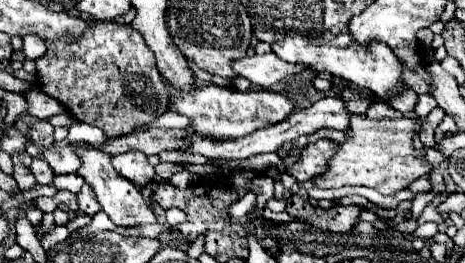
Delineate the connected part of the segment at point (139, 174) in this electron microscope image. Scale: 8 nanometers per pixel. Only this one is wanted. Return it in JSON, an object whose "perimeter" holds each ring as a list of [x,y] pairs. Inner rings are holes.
{"perimeter":[[[141,151],[121,153],[113,157],[111,163],[117,173],[121,173],[125,179],[129,179],[133,185],[139,185],[139,187],[147,185],[155,175],[155,169],[149,165],[147,155],[141,155]]]}

